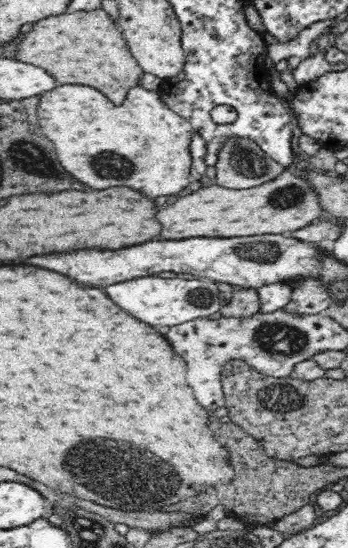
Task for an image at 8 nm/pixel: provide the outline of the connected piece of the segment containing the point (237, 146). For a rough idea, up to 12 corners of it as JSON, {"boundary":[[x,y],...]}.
{"boundary":[[231,139],[214,182],[252,188],[275,180],[284,165],[248,139]]}

